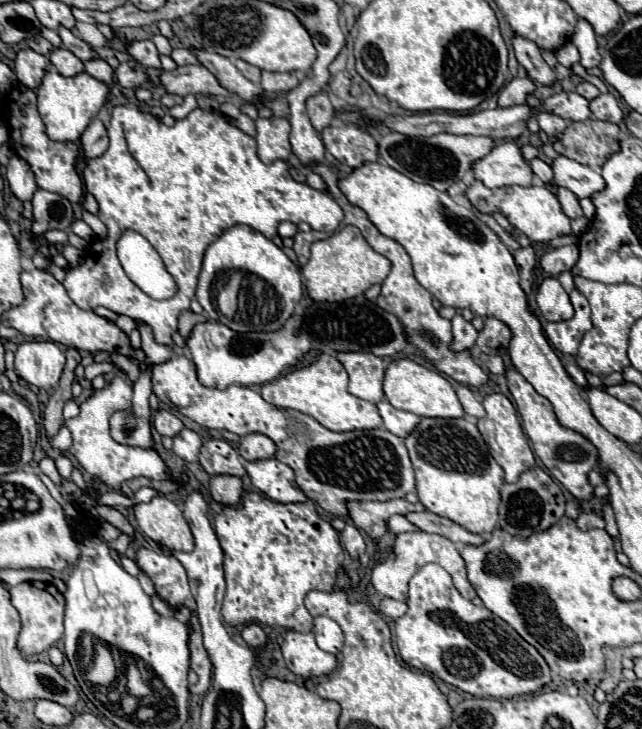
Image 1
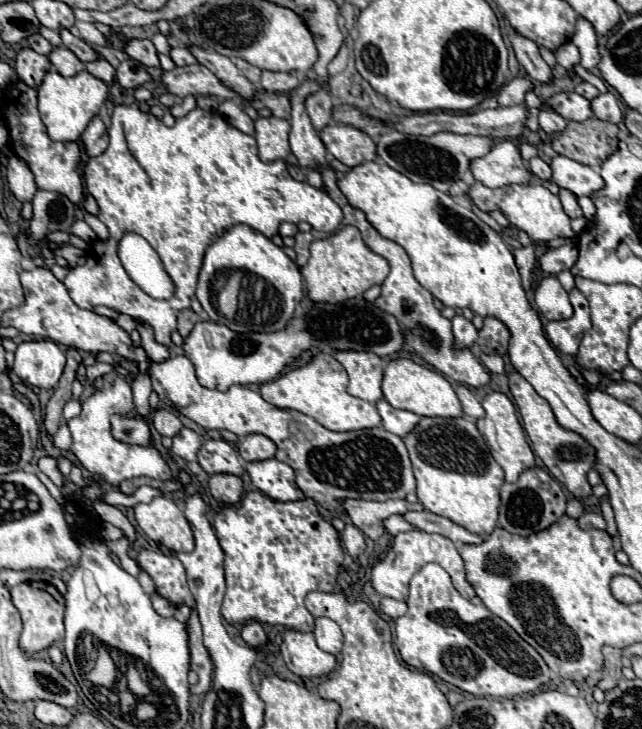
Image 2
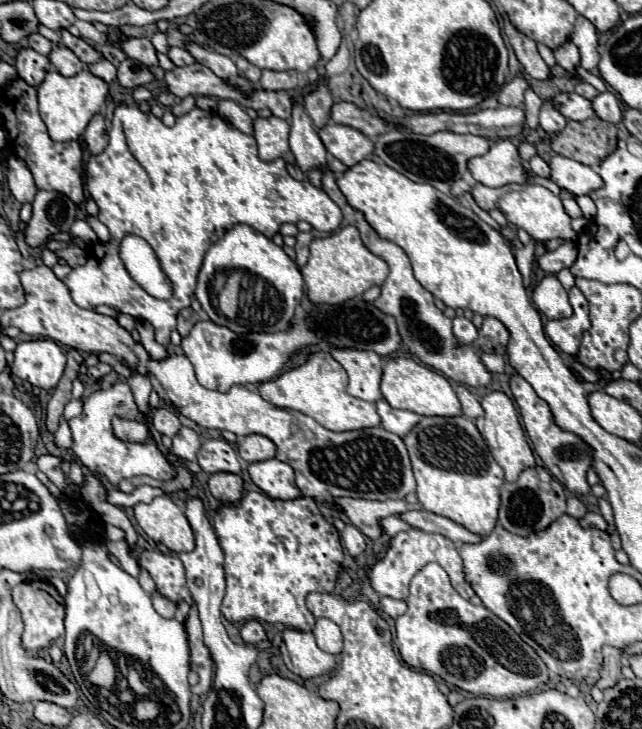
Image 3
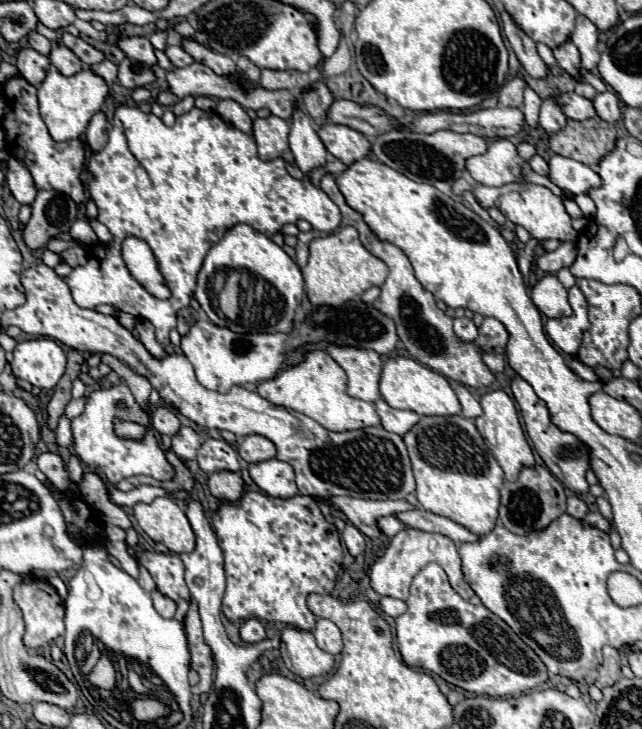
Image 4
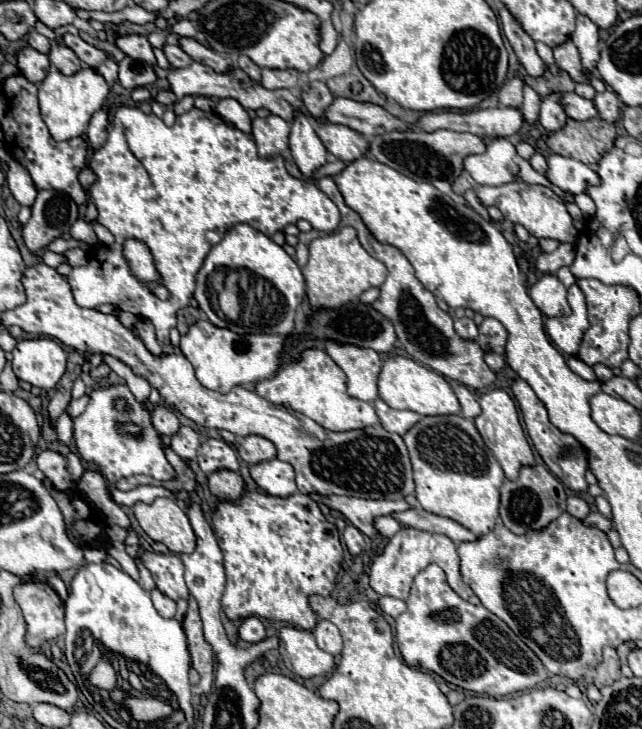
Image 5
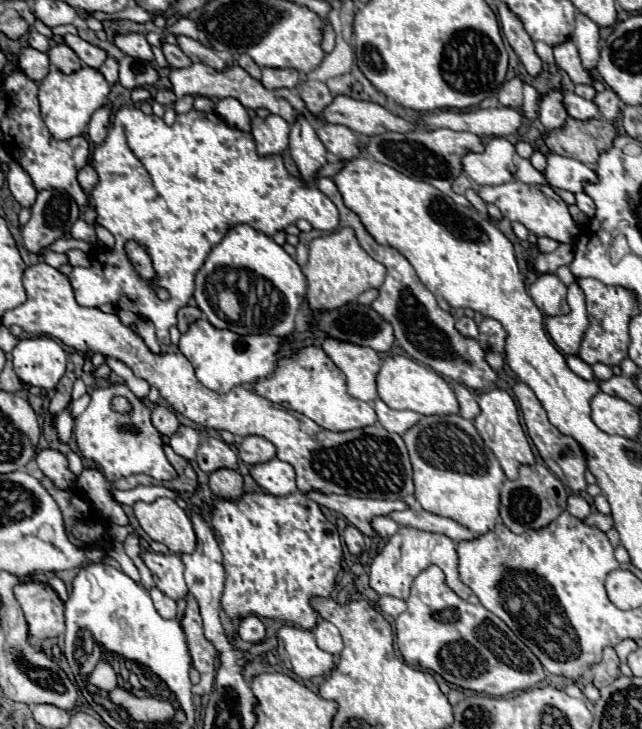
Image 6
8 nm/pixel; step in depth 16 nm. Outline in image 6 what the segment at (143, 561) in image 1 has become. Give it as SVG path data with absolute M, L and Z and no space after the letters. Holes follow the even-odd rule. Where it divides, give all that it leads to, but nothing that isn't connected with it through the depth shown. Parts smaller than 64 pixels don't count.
M144 552L144 564L150 568L156 586L172 600L186 598L188 588L184 580L184 564L177 554Z

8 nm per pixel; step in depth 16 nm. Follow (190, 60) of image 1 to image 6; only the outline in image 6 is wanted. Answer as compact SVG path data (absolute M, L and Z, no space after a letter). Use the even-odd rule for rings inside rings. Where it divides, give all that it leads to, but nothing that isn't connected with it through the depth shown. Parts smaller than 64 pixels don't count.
M162 42L162 52L164 52L164 56L166 56L166 60L168 60L168 66L170 68L186 68L186 66L190 66L192 62L190 62L190 58L176 46L176 44L168 44L168 42Z

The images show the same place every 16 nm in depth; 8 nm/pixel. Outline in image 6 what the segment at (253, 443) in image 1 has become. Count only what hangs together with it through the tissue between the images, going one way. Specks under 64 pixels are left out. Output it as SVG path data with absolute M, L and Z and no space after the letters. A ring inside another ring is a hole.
M246 436L238 444L238 456L248 466L256 466L256 464L262 464L262 462L276 458L276 448L272 442L268 442L262 436Z

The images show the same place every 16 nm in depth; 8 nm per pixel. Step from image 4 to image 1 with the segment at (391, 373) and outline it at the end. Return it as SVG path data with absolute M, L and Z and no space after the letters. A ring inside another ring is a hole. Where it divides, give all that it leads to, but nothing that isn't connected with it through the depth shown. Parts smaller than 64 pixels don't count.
M408 358L392 360L386 366L384 396L394 408L408 410L418 416L432 416L432 418L460 418L460 416L464 416L462 404L460 404L454 388L450 386L450 382L440 372L420 366Z

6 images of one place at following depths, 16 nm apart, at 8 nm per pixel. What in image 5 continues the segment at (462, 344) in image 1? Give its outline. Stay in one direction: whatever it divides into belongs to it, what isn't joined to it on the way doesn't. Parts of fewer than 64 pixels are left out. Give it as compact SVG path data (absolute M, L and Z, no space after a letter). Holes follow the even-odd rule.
M460 316L460 318L458 318L456 330L458 330L460 336L464 336L466 340L476 340L476 336L478 336L478 328L476 328L474 320L472 320L472 318L466 318L466 316Z

